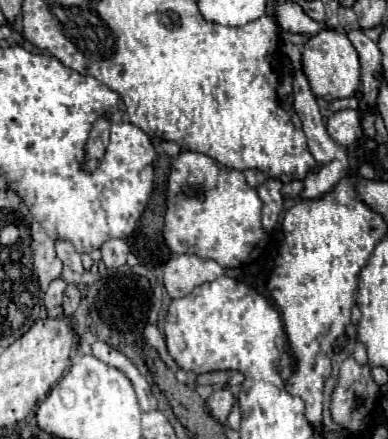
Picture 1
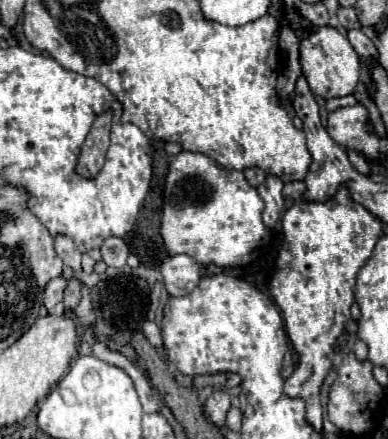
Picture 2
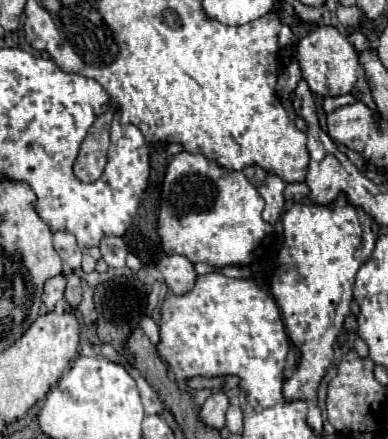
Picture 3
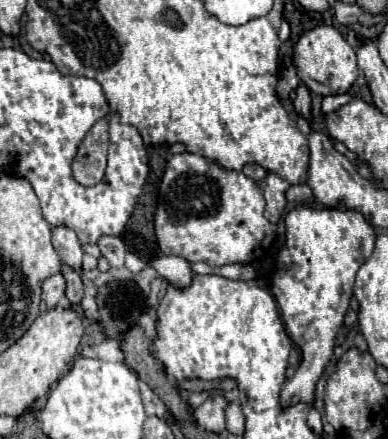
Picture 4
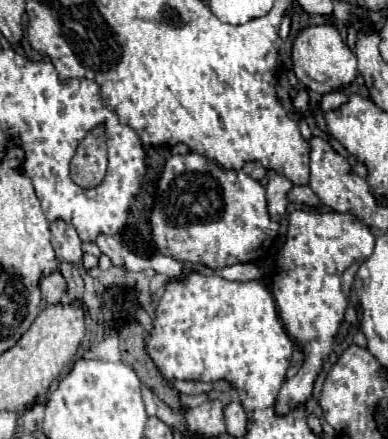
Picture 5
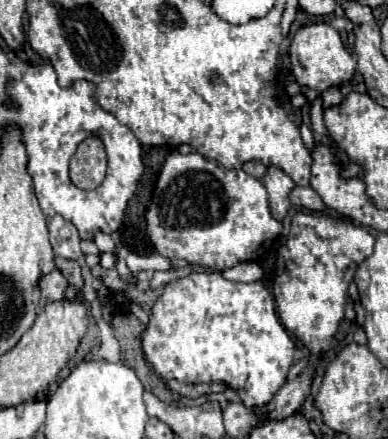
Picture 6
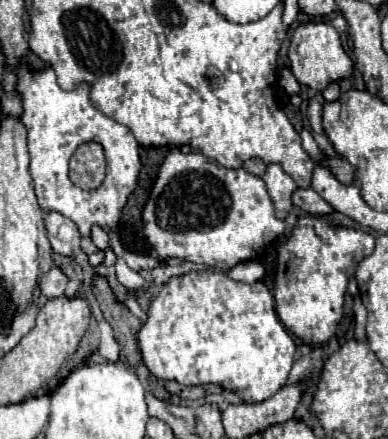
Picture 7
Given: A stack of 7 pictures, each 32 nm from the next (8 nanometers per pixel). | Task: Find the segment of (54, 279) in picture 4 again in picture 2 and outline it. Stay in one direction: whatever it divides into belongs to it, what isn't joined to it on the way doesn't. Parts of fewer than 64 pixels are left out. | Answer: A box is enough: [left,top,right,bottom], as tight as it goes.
[44,276,66,310]

